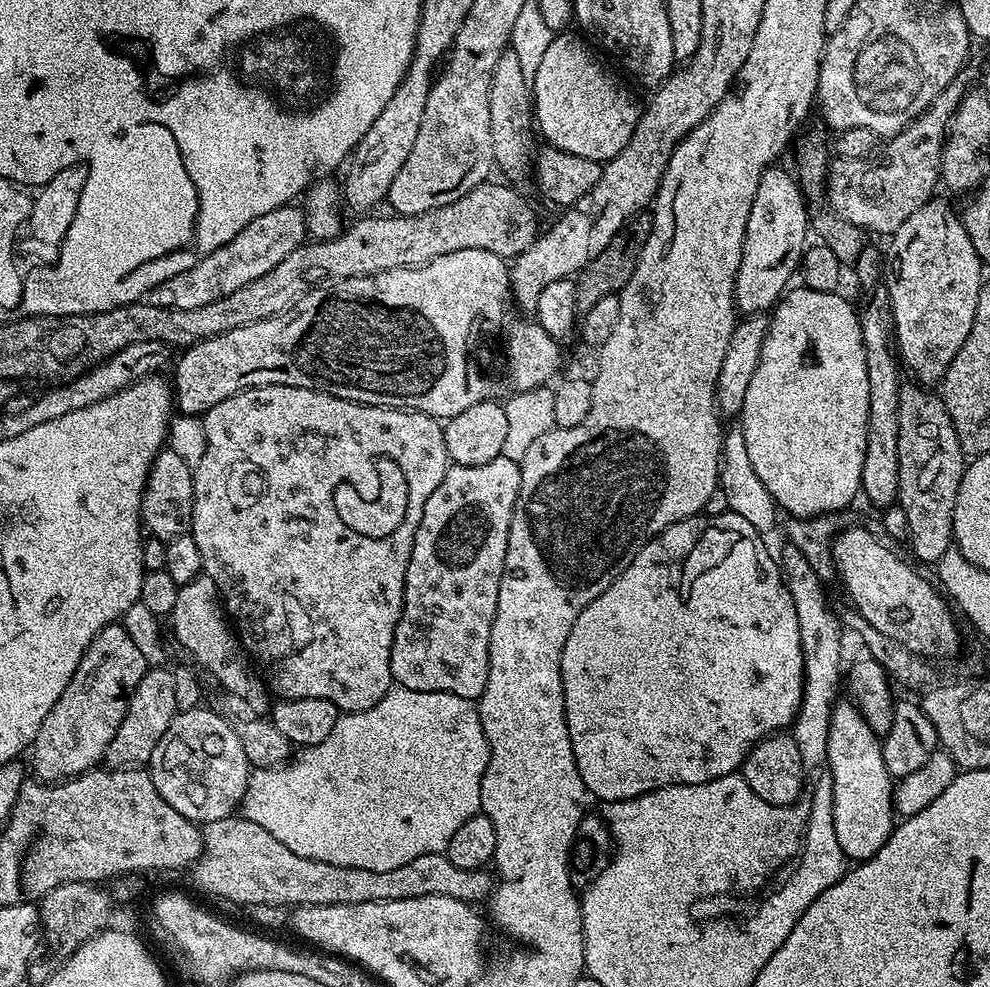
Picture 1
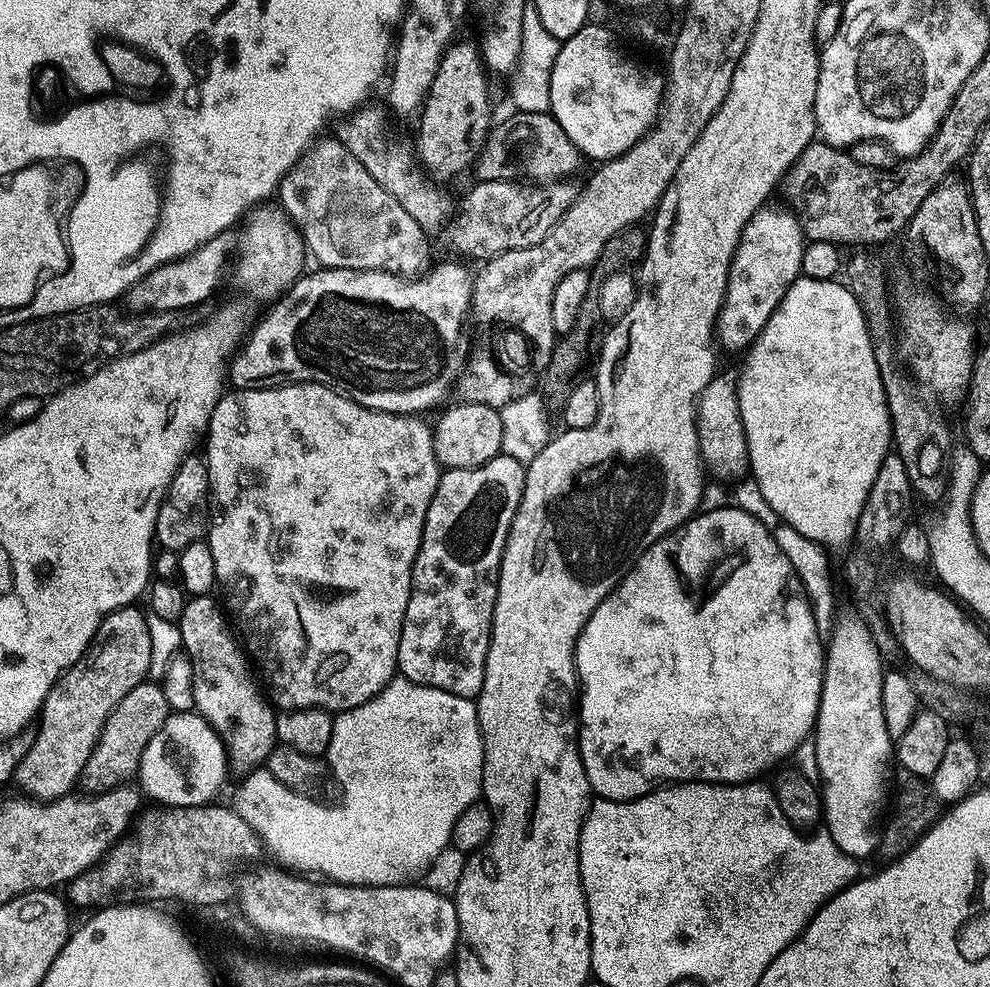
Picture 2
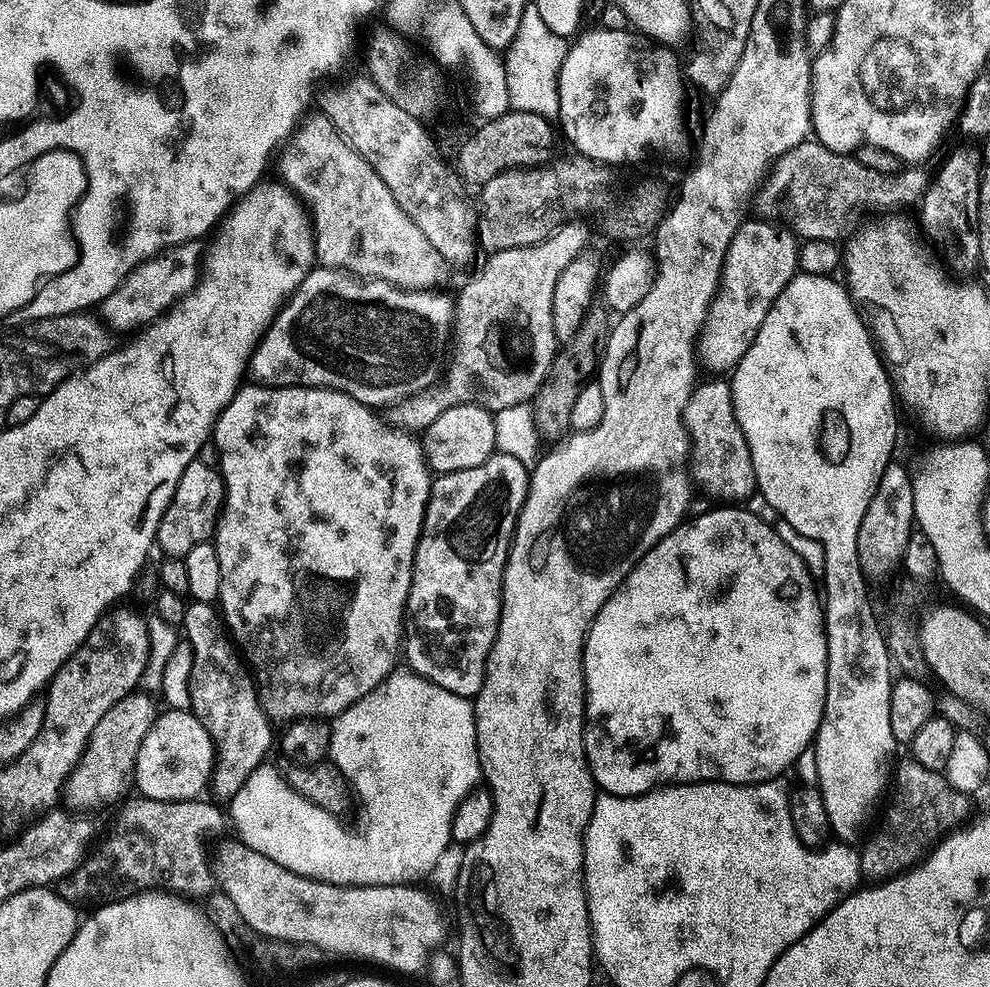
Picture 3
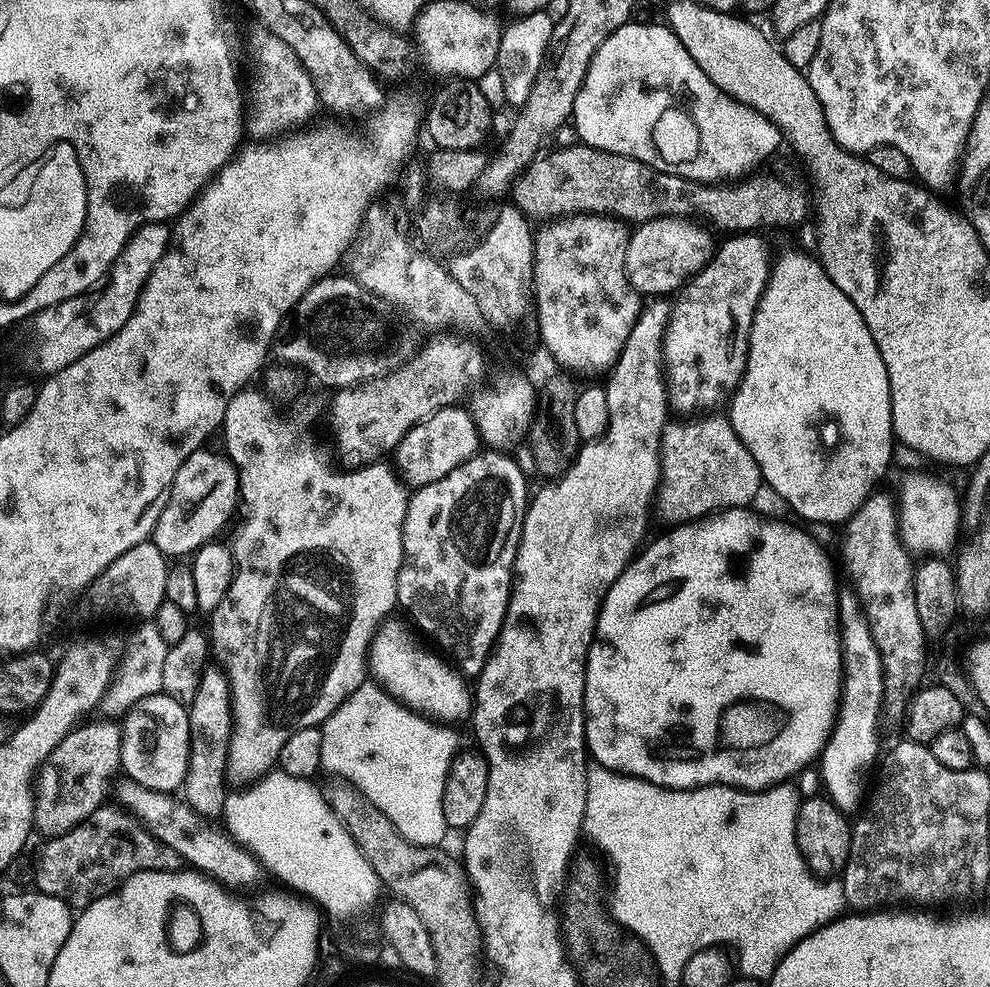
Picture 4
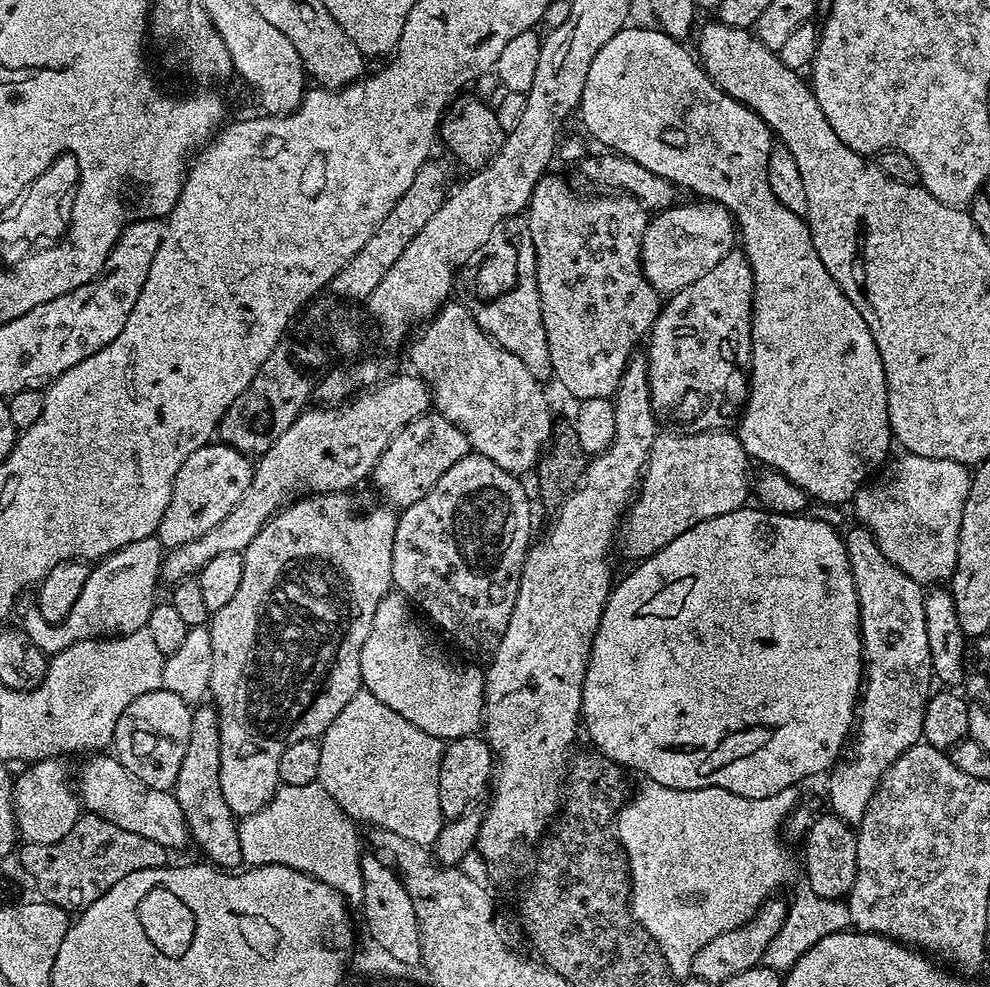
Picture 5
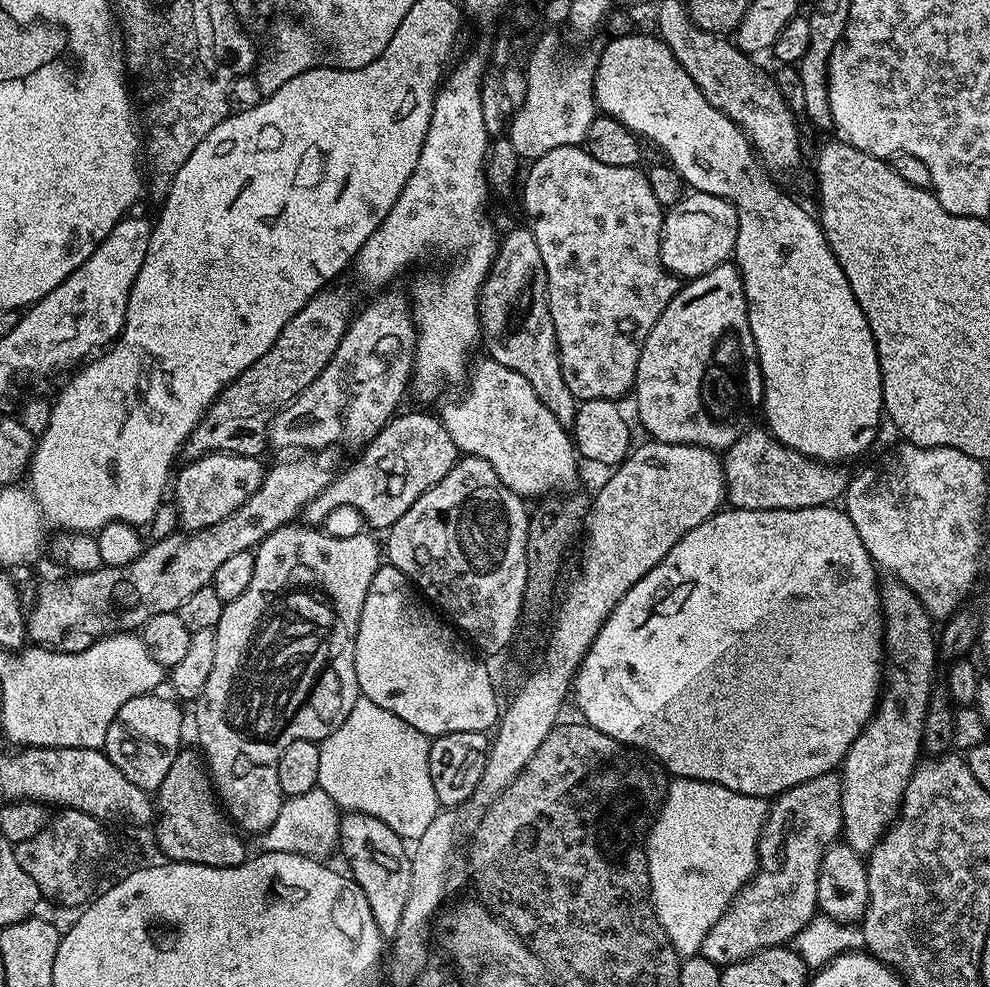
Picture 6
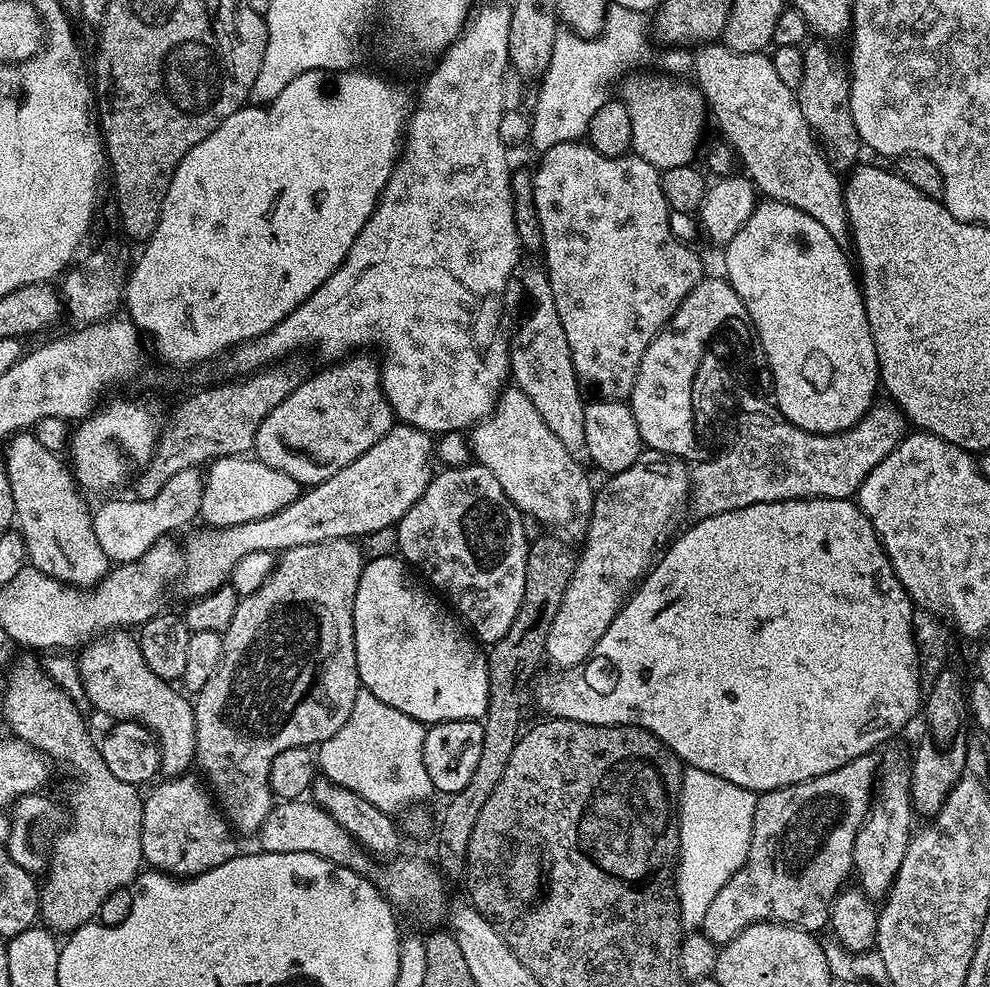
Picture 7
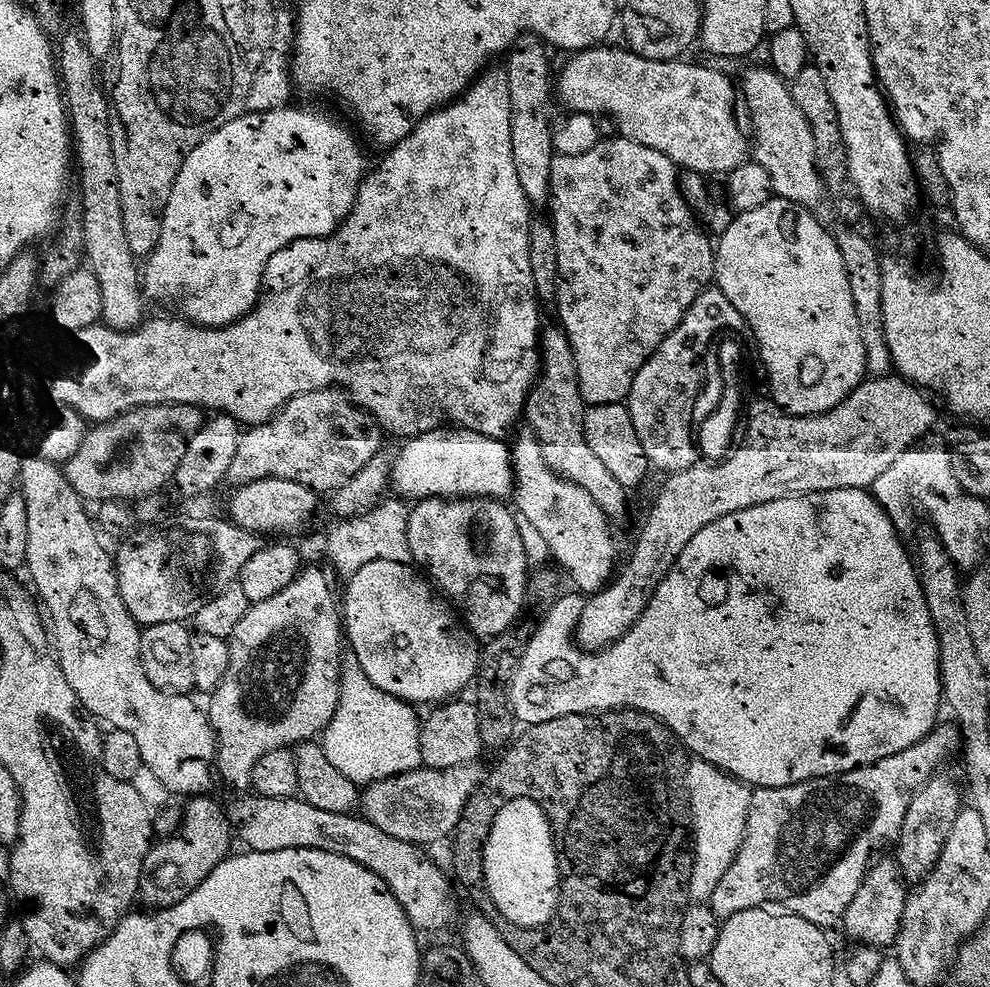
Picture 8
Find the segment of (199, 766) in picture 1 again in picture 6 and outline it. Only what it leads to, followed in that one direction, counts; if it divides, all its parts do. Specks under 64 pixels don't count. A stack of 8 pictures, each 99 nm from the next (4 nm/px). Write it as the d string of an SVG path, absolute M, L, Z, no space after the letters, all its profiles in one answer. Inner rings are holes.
M149 694L130 698L130 702L126 702L122 710L118 710L114 722L110 722L110 730L106 730L106 742L102 749L104 755L110 758L110 762L114 762L114 766L118 766L118 770L122 770L122 774L126 774L130 782L134 782L134 786L144 788L150 794L162 786L162 778L166 778L170 766L174 766L174 758L182 747L180 735L184 732L184 716L179 708L181 705L175 699L167 700L160 695Z

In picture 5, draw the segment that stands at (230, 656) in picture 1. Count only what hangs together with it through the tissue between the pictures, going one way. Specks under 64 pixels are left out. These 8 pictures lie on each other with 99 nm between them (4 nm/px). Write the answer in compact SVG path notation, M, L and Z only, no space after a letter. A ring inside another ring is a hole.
M197 707L193 711L190 742L182 757L182 770L178 770L174 795L178 798L178 806L182 808L182 814L188 823L191 843L197 844L204 851L203 859L221 870L236 870L244 864L244 859L242 846L238 846L237 817L233 816L230 806L226 806L226 798L222 798L218 714L215 707L204 707Z

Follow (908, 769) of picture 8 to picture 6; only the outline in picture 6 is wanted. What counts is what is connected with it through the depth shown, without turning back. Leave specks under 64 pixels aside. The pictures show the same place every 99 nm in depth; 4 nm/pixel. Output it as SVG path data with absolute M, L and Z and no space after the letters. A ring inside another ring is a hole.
M836 772L810 778L775 797L771 801L756 847L756 875L742 885L722 918L718 918L714 926L710 926L710 934L702 938L699 955L705 956L717 966L727 966L737 964L740 960L753 956L755 952L761 952L763 948L778 948L795 941L797 934L817 915L818 870L828 847L841 839L843 826L842 790Z

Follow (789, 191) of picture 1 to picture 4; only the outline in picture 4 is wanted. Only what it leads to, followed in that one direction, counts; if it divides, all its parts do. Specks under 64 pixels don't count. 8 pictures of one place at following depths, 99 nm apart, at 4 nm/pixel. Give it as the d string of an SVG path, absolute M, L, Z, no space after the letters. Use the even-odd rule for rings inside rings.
M732 234L727 238L724 238L724 241L719 241L718 247L713 251L712 259L708 261L708 265L706 265L702 271L697 272L695 276L692 277L691 280L688 281L686 287L683 289L682 295L684 297L681 298L680 302L676 305L673 305L668 329L665 332L664 339L664 352L665 352L665 363L666 370L668 373L668 381L669 381L669 399L670 404L673 409L676 408L677 413L680 414L696 414L701 410L712 410L715 404L720 404L729 399L732 393L735 392L738 385L740 385L740 380L744 376L744 367L748 364L748 339L750 338L750 330L752 329L752 323L754 322L754 314L756 313L756 307L758 306L758 302L762 298L764 291L768 286L768 279L772 274L773 265L774 265L774 256L772 258L772 252L768 249L768 244L763 240L763 235L760 234Z

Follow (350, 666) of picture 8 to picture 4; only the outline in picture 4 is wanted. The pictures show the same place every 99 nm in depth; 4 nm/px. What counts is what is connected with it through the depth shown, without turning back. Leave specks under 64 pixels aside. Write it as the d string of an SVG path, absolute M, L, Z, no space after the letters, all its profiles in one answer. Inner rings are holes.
M365 682L362 686L358 686L358 690L354 690L354 694L350 694L350 698L346 698L346 702L342 702L342 706L338 706L338 710L334 710L334 714L330 714L330 718L324 720L322 725L322 765L325 769L329 768L332 771L329 773L335 774L339 779L350 781L370 803L378 806L378 810L382 810L382 814L386 814L386 818L390 818L393 826L411 844L419 844L421 848L440 846L445 843L443 841L444 832L449 831L447 822L442 818L442 790L446 786L446 778L452 761L456 759L462 748L460 736L452 728L455 727L449 726L444 722L437 722L435 719L429 718L409 708L407 704L396 700L387 689L381 688L379 683Z

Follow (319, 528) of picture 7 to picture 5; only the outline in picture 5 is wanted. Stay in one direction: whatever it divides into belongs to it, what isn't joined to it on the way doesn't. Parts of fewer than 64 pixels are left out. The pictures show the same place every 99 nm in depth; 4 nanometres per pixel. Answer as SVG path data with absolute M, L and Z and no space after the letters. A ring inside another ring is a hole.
M429 410L410 422L386 446L382 458L372 472L371 483L376 483L380 491L381 501L387 502L393 509L403 510L414 506L418 498L426 498L430 490L463 456L469 455L470 445L466 434L454 422L450 422L435 410Z

